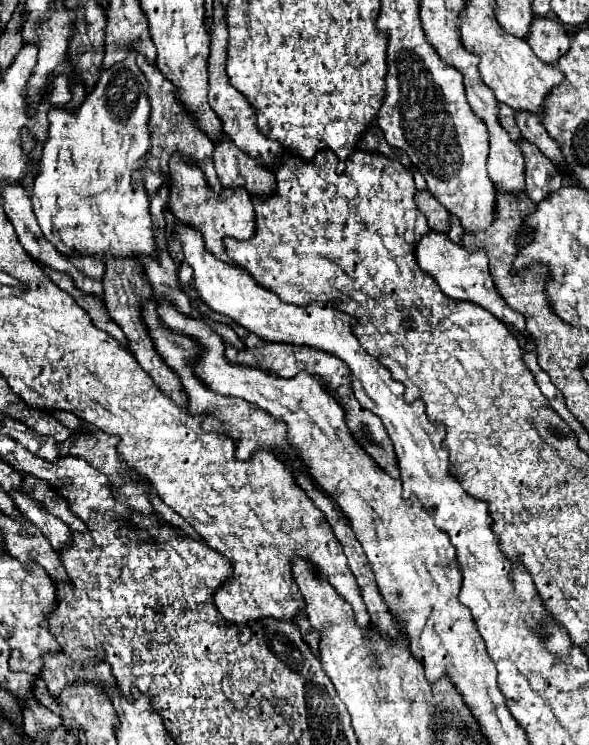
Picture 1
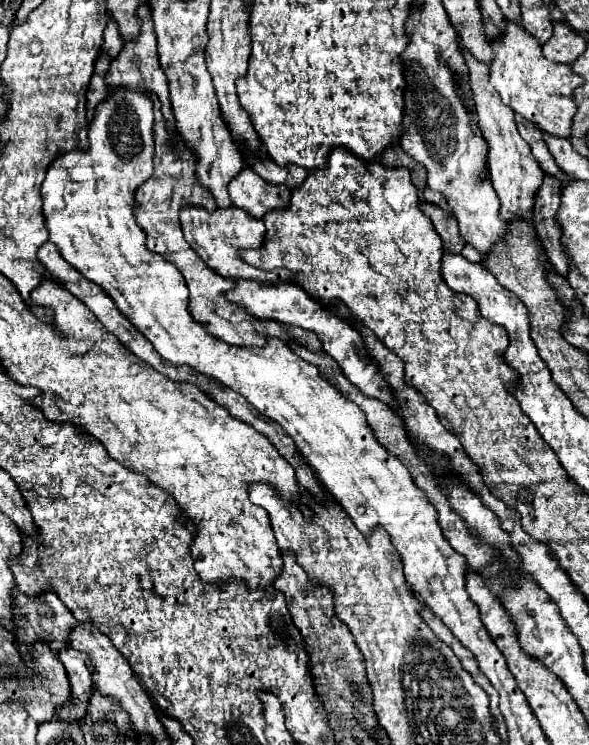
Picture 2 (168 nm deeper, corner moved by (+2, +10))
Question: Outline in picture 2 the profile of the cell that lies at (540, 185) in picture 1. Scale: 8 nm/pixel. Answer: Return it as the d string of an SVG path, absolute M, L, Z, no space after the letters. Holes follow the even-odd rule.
M545 175L545 181L535 197L535 229L541 245L547 251L547 257L555 271L563 277L569 273L569 257L561 245L561 227L557 225L557 209L561 205L561 181Z

